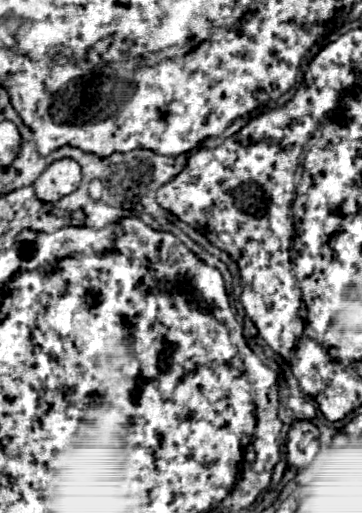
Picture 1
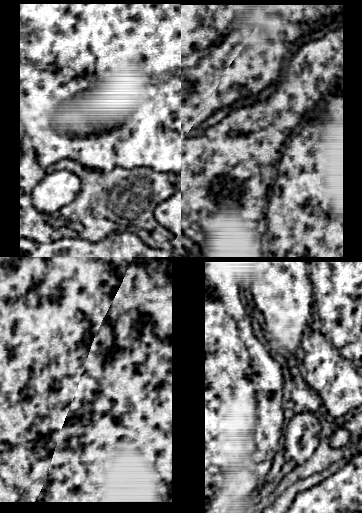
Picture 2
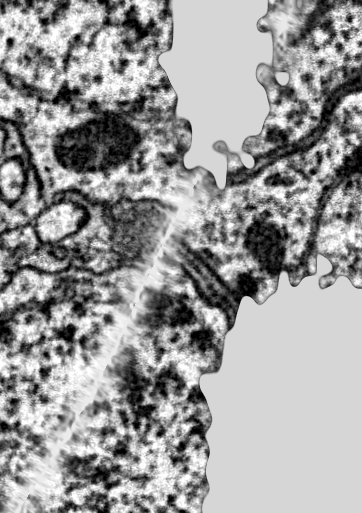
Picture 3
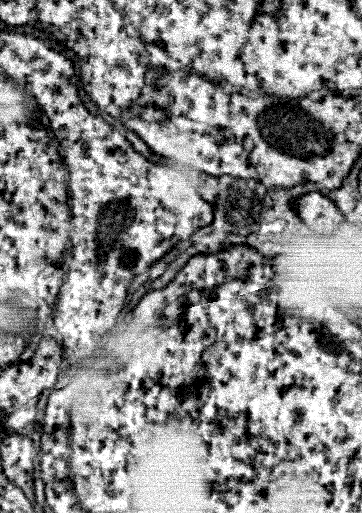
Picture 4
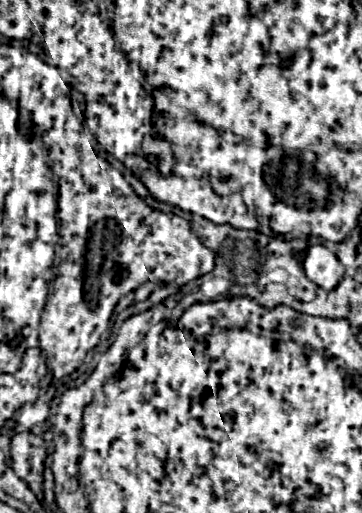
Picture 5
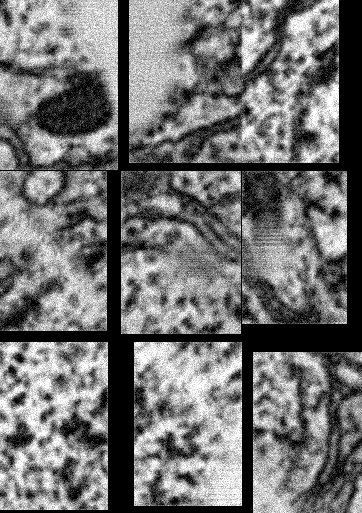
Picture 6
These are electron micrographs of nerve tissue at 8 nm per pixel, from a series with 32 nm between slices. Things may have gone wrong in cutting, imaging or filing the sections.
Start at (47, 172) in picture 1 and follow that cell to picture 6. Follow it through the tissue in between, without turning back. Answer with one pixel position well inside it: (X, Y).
(47, 181)

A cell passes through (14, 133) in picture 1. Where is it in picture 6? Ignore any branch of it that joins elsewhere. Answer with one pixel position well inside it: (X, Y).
(1, 157)

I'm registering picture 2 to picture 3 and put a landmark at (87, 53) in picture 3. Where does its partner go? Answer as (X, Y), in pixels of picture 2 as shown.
(77, 23)

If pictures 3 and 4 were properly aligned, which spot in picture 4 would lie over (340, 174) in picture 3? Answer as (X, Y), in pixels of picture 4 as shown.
(54, 135)

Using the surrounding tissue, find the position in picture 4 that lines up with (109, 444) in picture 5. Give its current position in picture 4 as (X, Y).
(98, 441)

